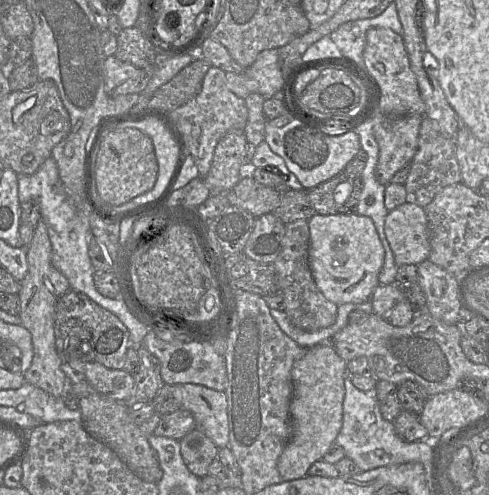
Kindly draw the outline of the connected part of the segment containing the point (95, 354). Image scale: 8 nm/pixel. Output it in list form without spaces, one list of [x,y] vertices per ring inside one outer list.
[[[69,290],[62,295],[55,307],[54,336],[61,369],[68,383],[76,384],[86,379],[85,366],[88,362],[98,362],[113,370],[122,370],[126,352],[130,347],[127,327],[110,311],[99,306],[85,294]]]

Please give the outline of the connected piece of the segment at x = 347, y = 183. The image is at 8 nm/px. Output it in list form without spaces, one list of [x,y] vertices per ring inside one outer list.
[[[342,171],[328,181],[304,190],[317,214],[355,214],[363,190],[363,179],[362,176],[350,177]]]

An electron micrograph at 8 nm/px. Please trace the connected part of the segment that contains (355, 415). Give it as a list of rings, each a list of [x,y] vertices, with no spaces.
[[[346,369],[342,426],[334,444],[341,447],[345,456],[351,459],[362,472],[383,466],[418,462],[425,466],[427,476],[430,477],[436,456],[436,450],[431,448],[430,442],[426,440],[405,442],[399,438],[395,433],[394,424],[381,415],[376,388],[369,391],[358,390],[352,384],[350,376]]]

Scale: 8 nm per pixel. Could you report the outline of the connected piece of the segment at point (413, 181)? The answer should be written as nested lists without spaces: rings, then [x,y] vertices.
[[[423,117],[419,131],[418,149],[410,163],[410,172],[404,184],[406,202],[425,207],[443,188],[459,182],[462,182],[462,177],[456,158],[455,139],[449,137],[436,120]]]

